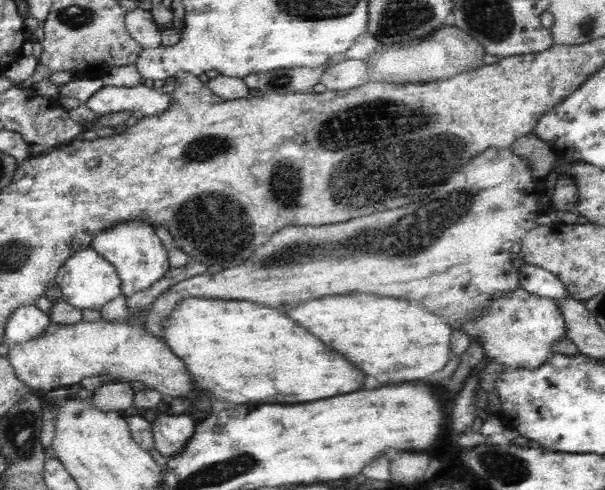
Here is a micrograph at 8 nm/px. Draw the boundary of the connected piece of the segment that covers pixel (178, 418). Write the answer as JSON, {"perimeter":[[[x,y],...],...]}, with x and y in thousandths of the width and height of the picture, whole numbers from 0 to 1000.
{"perimeter":[[[271,841],[248,869],[255,888],[253,912],[274,933],[307,908],[322,865],[307,841]]]}

